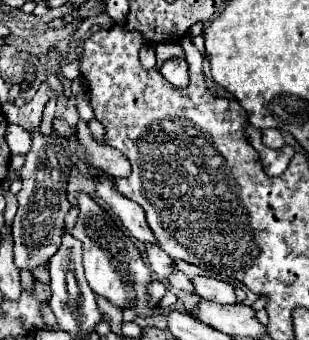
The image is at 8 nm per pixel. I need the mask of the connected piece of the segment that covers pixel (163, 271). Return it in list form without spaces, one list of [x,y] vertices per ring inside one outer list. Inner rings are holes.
[[[158,243],[146,245],[146,255],[148,255],[148,263],[152,271],[156,273],[156,277],[168,279],[168,275],[172,273],[172,259],[158,247]]]

